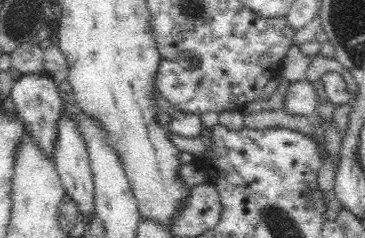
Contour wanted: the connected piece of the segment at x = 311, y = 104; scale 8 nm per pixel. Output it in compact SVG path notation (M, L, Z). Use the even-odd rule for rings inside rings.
M309 79L291 82L285 101L287 103L284 105L286 112L310 119L314 119L319 107L318 93Z

